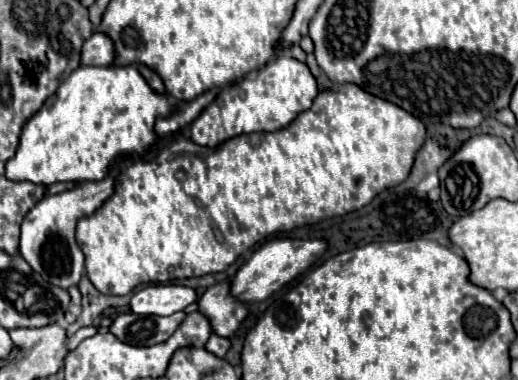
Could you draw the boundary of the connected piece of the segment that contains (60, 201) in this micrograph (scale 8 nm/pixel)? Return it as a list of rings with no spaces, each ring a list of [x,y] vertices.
[[[112,171],[102,181],[80,183],[70,191],[64,191],[58,195],[46,195],[28,211],[20,227],[18,251],[42,279],[48,279],[48,283],[56,283],[56,287],[64,287],[64,289],[78,285],[84,273],[84,255],[74,237],[76,223],[86,213],[94,213],[100,207],[100,203],[104,203],[104,199],[112,195],[112,183],[116,175],[118,171]]]

